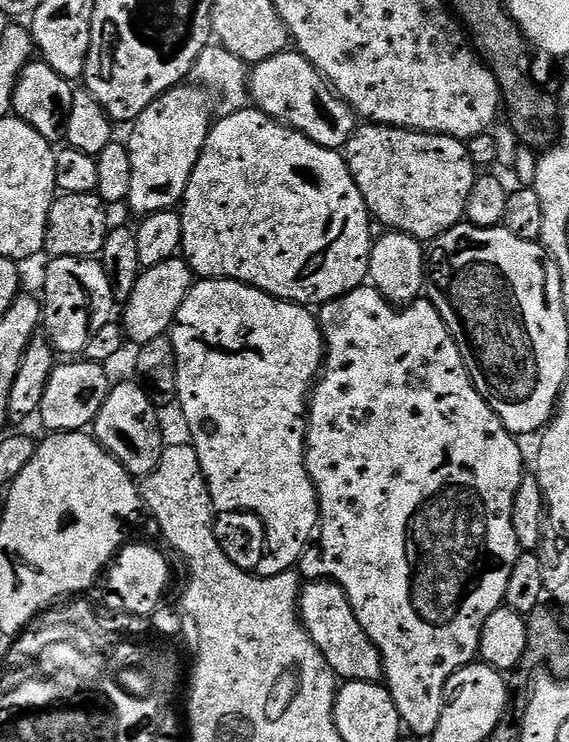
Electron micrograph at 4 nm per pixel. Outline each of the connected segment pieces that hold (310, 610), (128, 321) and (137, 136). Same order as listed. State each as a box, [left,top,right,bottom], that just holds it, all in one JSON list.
[[300,580,384,682],[122,258,194,346],[126,86,214,218]]

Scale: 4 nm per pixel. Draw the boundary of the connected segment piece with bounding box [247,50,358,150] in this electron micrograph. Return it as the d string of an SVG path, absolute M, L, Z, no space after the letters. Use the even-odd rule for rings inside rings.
M298 50L279 52L274 58L255 65L247 89L251 103L261 112L318 142L318 146L343 149L358 127L358 117L352 107L336 95L323 74Z

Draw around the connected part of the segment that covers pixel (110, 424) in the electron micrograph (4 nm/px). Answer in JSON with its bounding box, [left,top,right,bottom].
[94,380,166,478]

